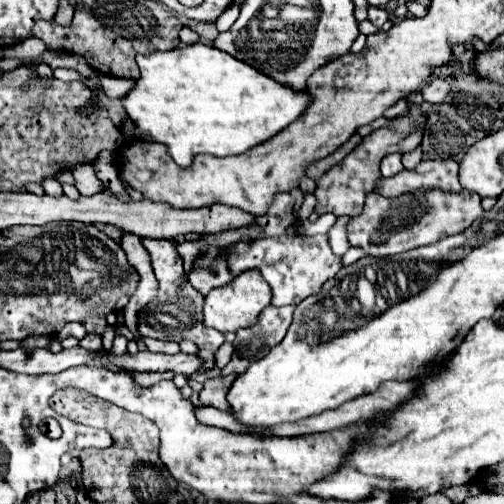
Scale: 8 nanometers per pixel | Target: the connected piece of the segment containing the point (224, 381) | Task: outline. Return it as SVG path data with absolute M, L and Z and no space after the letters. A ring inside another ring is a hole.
M236 375L228 377L218 377L218 379L208 379L204 383L204 389L200 391L200 403L202 405L212 405L220 411L230 411L230 405L226 401L226 393L232 387Z

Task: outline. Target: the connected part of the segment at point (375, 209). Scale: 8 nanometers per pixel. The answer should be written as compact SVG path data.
M438 189L432 191L432 197L426 197L426 207L424 207L426 211L420 217L414 217L408 227L384 225L382 219L384 219L384 215L390 215L392 209L396 209L394 199L386 199L382 195L370 193L366 197L364 211L358 217L352 217L348 223L350 245L364 249L368 255L396 255L396 253L416 249L420 245L440 241L448 235L462 233L468 225L472 225L472 221L476 217L480 217L480 213L484 213L481 197L472 191L466 191L466 189L462 189L460 193L444 193L444 191L438 193Z

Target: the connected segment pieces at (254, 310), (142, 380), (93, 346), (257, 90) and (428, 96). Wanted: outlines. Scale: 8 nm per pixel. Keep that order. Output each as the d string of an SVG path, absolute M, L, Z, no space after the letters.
M248 269L248 273L240 273L240 277L236 277L232 283L216 287L206 295L204 323L222 333L228 333L228 331L236 333L238 329L256 325L262 309L268 307L270 301L272 301L270 285L260 277L260 273L256 273L254 269Z
M126 371L132 375L134 381L141 387L150 387L152 383L158 383L162 379L172 379L174 375L172 373L156 373L156 372L143 372L143 373L132 373L132 371Z
M88 333L82 341L80 341L80 347L88 349L88 351L102 351L102 335L96 335L96 333Z
M202 43L184 45L180 49L164 53L138 53L136 63L140 67L140 77L134 81L134 87L122 97L126 115L130 121L134 121L138 139L152 139L166 145L170 157L180 167L192 165L194 157L200 153L210 153L216 157L242 155L296 121L312 101L306 91L296 93L294 89L284 87L274 79L258 73L254 67L232 59L228 53Z
M432 79L430 83L424 85L424 99L428 103L442 103L446 95L448 95L448 85L443 79Z

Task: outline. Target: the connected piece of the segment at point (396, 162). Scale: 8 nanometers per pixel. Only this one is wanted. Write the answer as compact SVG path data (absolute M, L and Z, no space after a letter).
M388 155L384 157L384 161L380 163L380 171L384 177L392 177L396 173L400 173L404 167L402 167L402 161L400 161L400 155Z

